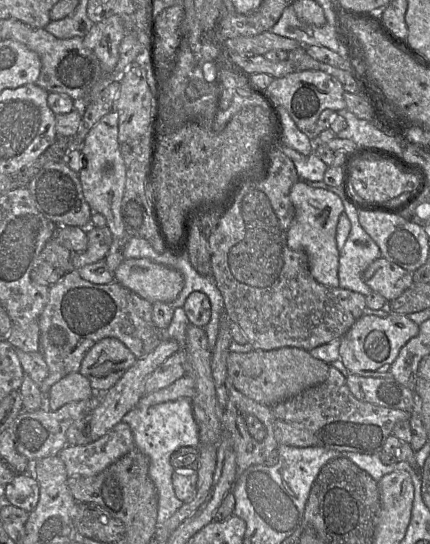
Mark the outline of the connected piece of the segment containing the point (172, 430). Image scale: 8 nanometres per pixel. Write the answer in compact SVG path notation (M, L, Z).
M181 398L142 408L135 406L122 419L133 433L135 448L149 460L149 477L158 493L157 527L165 523L184 502L179 500L172 484L175 469L171 465L172 454L181 447L199 447L199 426L193 413L193 404L189 399Z

